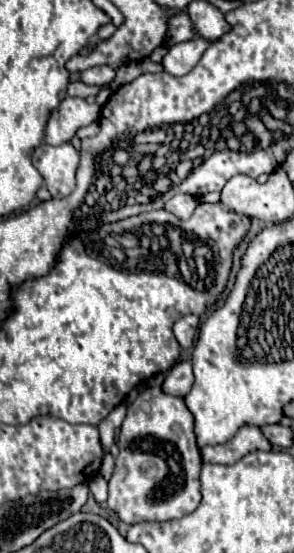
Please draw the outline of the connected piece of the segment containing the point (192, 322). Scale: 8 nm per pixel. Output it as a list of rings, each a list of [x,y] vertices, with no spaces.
[[[184,315],[180,317],[176,323],[174,323],[174,335],[178,339],[178,343],[188,349],[192,347],[194,343],[194,337],[196,337],[196,331],[198,331],[198,317],[196,315]]]

